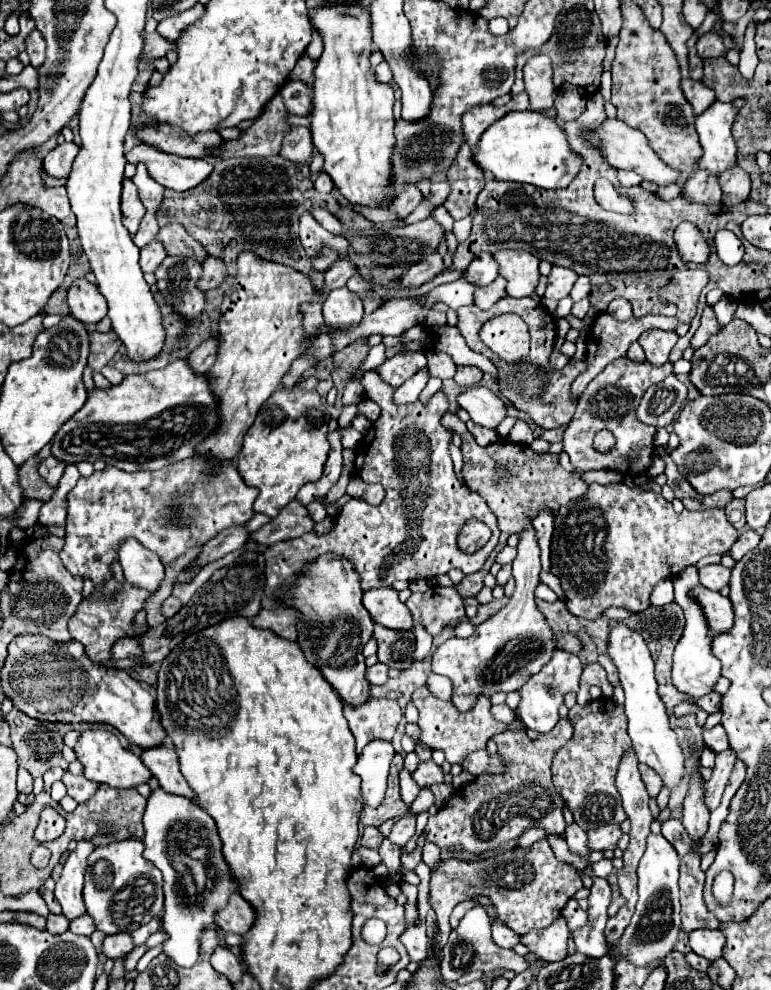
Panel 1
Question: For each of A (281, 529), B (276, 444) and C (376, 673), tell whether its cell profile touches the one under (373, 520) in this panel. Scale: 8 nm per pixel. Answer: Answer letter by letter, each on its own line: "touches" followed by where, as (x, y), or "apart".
A: touches (286, 539)
B: apart
C: apart

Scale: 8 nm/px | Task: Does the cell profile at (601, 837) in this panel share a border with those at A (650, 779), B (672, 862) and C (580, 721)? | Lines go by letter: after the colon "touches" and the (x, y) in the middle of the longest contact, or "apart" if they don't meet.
A: apart
B: apart
C: touches (603, 826)

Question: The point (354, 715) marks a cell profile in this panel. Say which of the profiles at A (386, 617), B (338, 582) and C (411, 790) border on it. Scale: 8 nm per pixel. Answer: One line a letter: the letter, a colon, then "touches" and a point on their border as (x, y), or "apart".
A: apart
B: touches (359, 706)
C: apart

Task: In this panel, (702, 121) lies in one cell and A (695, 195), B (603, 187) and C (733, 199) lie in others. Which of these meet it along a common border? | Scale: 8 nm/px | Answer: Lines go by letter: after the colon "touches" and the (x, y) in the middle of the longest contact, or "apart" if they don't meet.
A: touches (707, 171)
B: apart
C: touches (727, 169)

